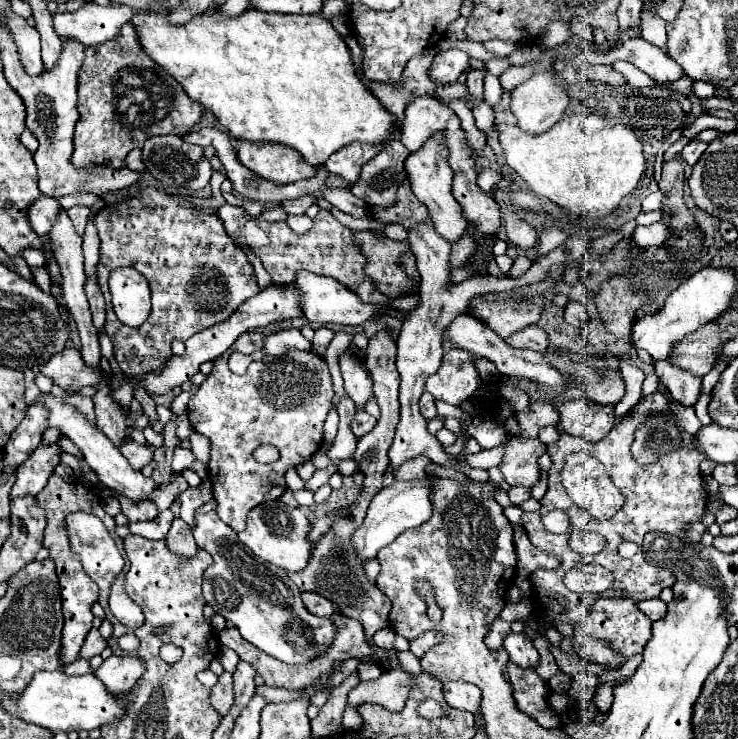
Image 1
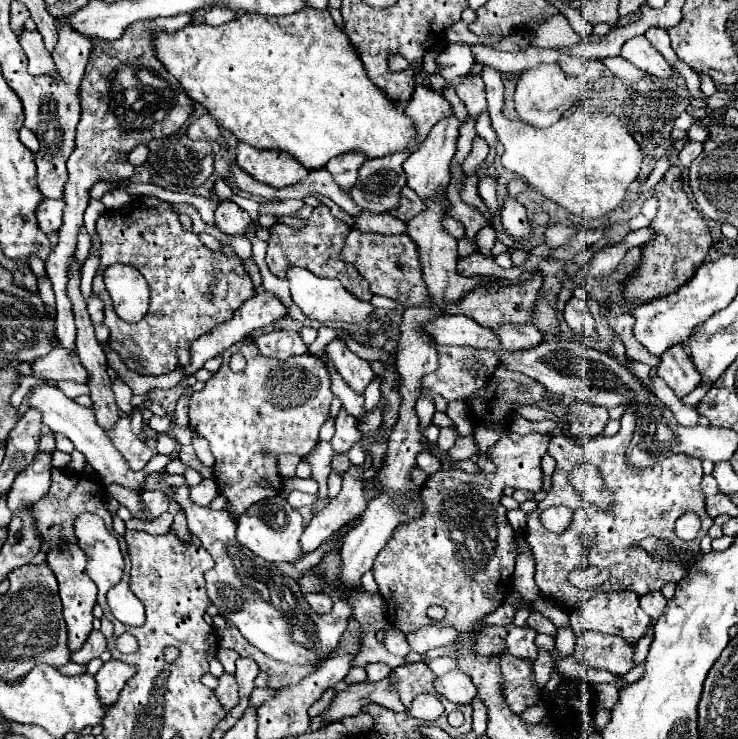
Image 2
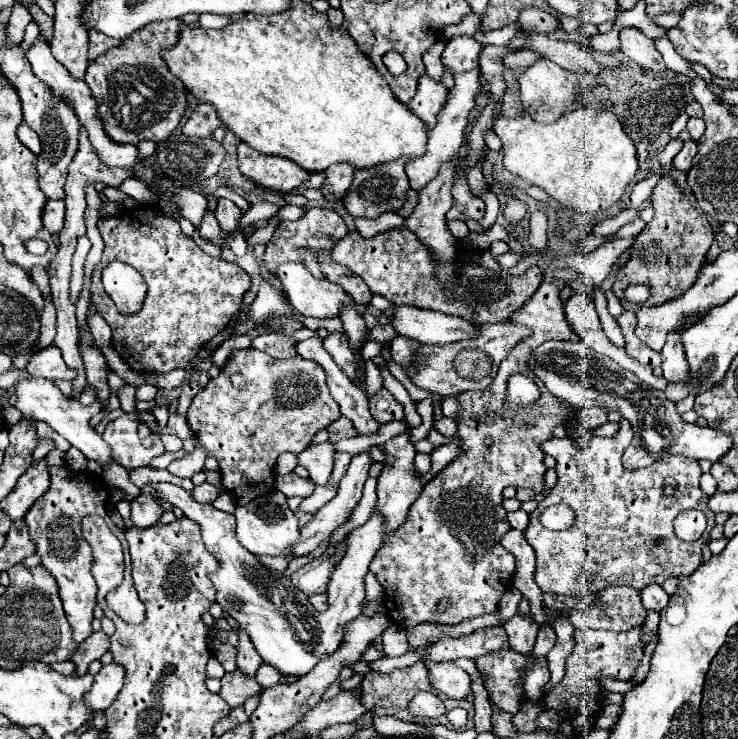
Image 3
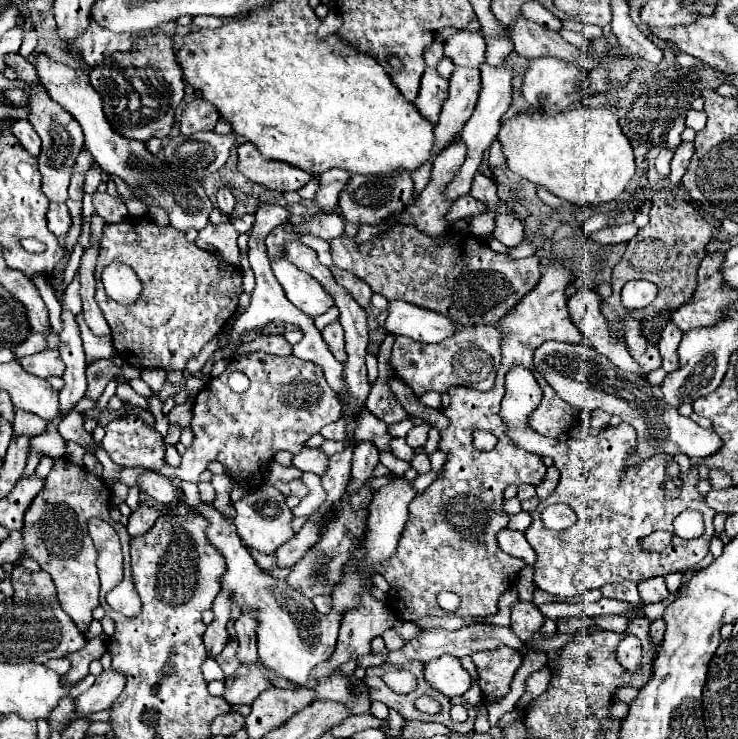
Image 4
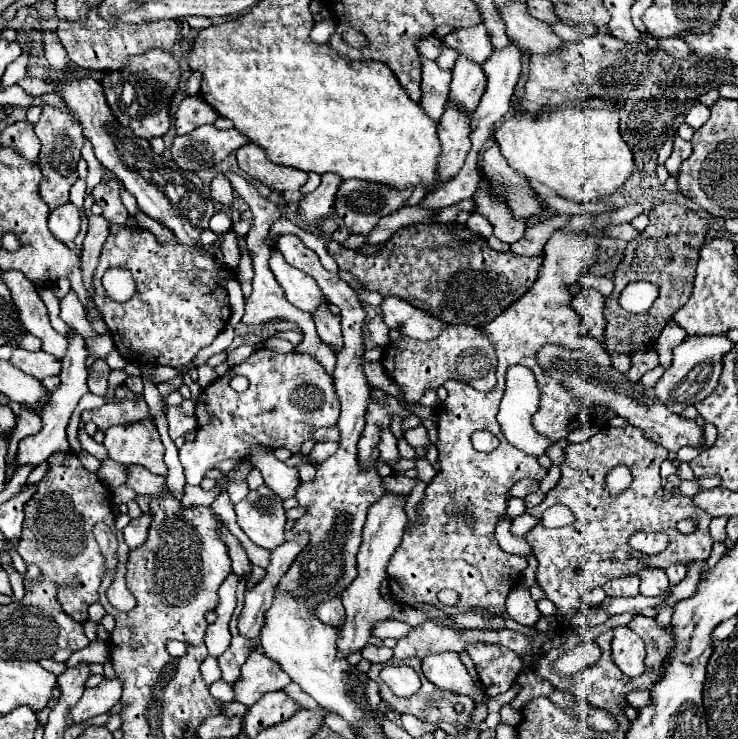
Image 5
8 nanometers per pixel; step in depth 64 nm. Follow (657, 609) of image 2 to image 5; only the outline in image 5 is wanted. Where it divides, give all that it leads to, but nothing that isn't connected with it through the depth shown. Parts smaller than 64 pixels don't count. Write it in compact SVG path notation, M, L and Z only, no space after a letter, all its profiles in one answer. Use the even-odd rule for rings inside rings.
M642 572L640 594L642 596L662 596L668 592L666 572Z

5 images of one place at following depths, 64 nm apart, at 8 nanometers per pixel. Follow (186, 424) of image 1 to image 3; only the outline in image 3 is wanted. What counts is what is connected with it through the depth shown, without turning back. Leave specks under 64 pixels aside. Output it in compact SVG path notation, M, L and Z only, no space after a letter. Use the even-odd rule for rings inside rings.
M190 381L182 386L182 392L179 397L179 406L177 413L185 415L194 396L199 392L200 386L195 381Z

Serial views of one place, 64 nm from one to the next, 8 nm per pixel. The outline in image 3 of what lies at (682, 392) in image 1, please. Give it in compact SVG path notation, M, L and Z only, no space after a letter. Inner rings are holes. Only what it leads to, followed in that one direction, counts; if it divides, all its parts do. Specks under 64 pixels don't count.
M672 334L666 340L666 346L662 348L662 376L672 382L686 382L690 380L690 366L686 362L686 354L680 342L680 334Z

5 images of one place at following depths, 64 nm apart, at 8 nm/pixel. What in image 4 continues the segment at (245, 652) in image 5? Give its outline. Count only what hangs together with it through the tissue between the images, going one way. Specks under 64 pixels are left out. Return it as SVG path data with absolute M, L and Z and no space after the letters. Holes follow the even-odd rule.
M228 640L224 650L216 656L216 660L218 660L218 664L220 664L220 668L224 670L226 676L234 674L238 670L238 666L240 666L240 662L236 658L236 650L238 650L238 642L236 640Z

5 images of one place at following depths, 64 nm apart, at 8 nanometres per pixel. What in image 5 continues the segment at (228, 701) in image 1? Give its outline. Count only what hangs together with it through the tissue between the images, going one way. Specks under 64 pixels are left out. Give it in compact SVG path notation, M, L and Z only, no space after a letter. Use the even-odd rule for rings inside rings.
M262 650L252 652L250 658L242 664L240 678L232 684L234 700L242 702L244 706L252 706L260 696L272 690L282 690L290 678L286 678L286 672L278 668L278 664L272 664L270 658L262 656Z

